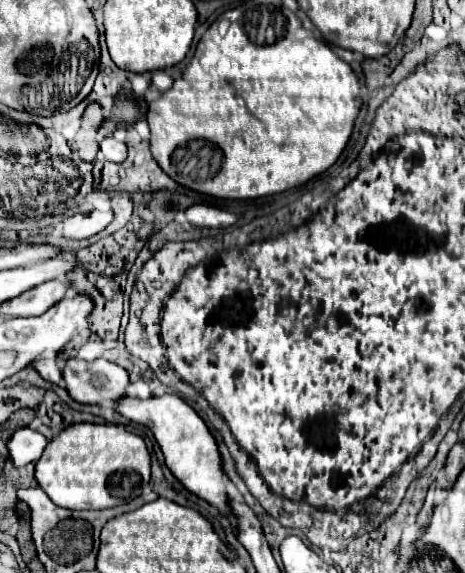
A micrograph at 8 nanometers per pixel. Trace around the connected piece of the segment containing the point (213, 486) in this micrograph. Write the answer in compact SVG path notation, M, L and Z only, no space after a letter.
M166 393L162 397L150 397L150 399L138 399L138 397L126 395L126 397L120 397L116 405L122 417L134 423L146 425L154 433L158 445L162 447L168 469L188 491L196 493L198 497L210 501L212 505L220 509L228 509L228 497L226 497L226 487L222 481L220 453L218 453L216 441L210 435L204 421L186 401L182 401L174 393Z

